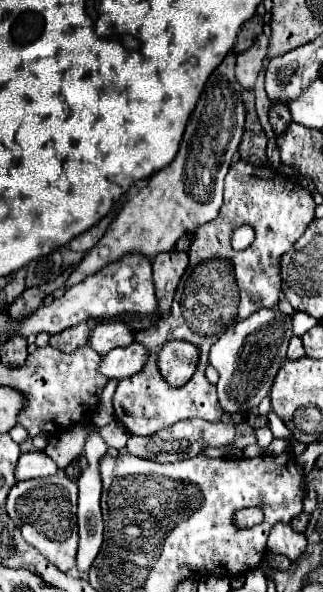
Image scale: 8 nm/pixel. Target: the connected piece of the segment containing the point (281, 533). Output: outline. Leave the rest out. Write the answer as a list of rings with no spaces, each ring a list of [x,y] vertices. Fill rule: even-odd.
[[[277,523],[271,529],[271,535],[269,535],[269,551],[283,553],[287,559],[295,561],[299,557],[299,553],[303,553],[305,547],[307,547],[307,539],[301,533],[291,531],[289,525]]]

